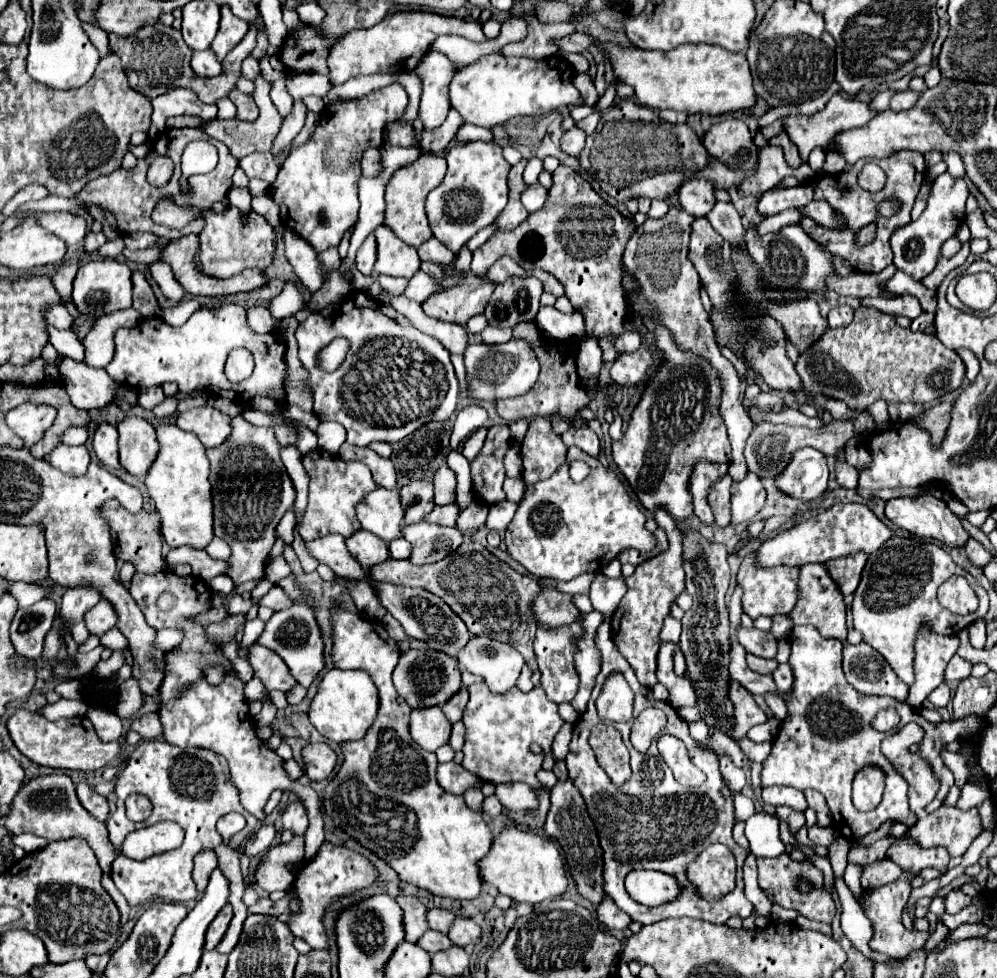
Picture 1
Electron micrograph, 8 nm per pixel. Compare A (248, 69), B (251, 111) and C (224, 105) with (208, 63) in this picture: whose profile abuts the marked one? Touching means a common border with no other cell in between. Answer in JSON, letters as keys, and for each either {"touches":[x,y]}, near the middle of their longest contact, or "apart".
{"A":"apart","B":"apart","C":"apart"}

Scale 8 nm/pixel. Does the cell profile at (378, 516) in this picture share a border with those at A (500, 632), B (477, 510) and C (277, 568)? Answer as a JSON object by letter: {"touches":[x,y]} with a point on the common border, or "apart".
{"A":"apart","B":"apart","C":"apart"}

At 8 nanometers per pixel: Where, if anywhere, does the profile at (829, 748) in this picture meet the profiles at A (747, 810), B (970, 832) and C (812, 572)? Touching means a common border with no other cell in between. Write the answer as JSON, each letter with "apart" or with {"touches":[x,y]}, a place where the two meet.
{"A":"apart","B":{"touches":[935,810]},"C":{"touches":[819,632]}}

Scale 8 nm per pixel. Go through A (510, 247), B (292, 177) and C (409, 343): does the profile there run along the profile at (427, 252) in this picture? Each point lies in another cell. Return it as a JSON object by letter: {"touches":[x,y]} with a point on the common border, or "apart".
{"A":"apart","B":"apart","C":"apart"}

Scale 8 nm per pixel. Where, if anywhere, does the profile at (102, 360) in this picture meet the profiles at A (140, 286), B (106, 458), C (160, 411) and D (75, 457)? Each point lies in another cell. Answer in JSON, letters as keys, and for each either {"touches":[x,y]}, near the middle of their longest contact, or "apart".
{"A":{"touches":[137,311]},"B":"apart","C":"apart","D":"apart"}

